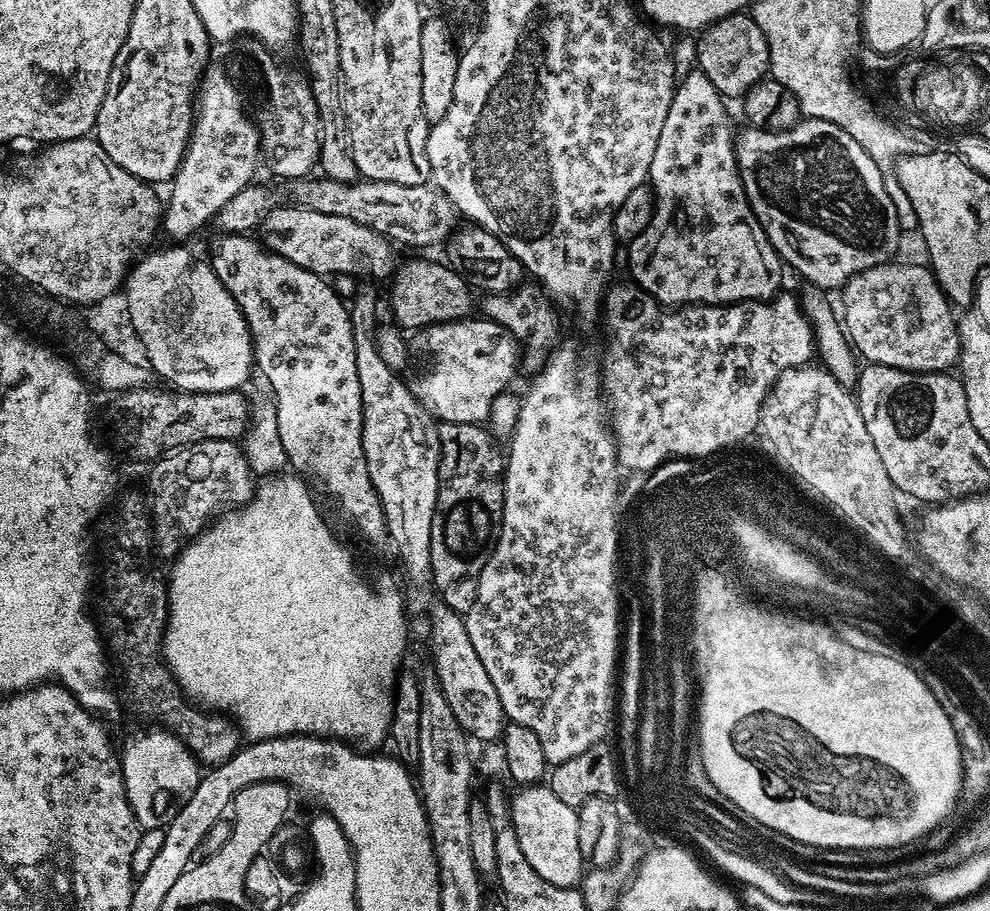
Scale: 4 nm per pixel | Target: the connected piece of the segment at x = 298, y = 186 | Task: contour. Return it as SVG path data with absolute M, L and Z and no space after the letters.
M327 178L312 179L291 181L292 196L296 199L293 201L299 207L318 210L318 214L349 216L355 224L373 228L380 236L397 245L409 244L412 248L432 248L440 243L443 245L458 227L456 207L435 186L398 186L394 182L365 179L343 184Z

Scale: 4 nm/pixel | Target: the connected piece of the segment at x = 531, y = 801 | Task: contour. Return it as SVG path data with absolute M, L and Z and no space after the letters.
M524 786L519 789L517 796L513 795L510 800L512 810L512 824L518 834L518 844L522 846L522 854L526 854L526 862L534 866L534 870L546 882L554 886L575 889L581 883L586 873L586 861L579 849L579 814L577 809L566 806L558 794L552 792L548 786Z

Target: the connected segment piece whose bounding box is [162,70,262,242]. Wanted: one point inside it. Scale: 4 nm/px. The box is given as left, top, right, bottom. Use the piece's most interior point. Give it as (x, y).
(225, 147)

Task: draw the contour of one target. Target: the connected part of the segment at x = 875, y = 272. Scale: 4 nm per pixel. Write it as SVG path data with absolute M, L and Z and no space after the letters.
M890 264L880 265L877 268L871 268L866 272L860 272L859 275L853 276L842 289L844 295L844 312L842 308L842 323L847 331L849 340L852 341L852 347L861 357L865 356L868 364L881 364L882 366L890 366L897 368L903 372L936 372L947 373L949 370L955 369L960 363L960 326L958 323L957 313L954 311L953 305L947 296L944 295L940 284L936 281L936 277L928 275L928 273L914 268L895 267Z

